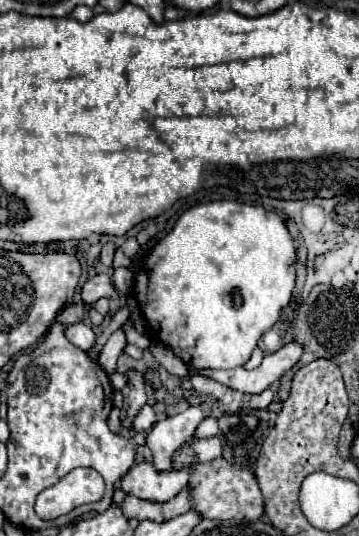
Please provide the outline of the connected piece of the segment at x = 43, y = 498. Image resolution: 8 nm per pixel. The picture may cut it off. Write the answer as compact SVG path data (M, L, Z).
M75 468L65 478L61 478L61 482L45 488L35 502L37 516L41 520L53 520L81 504L100 500L104 492L104 480L95 471L92 468Z

